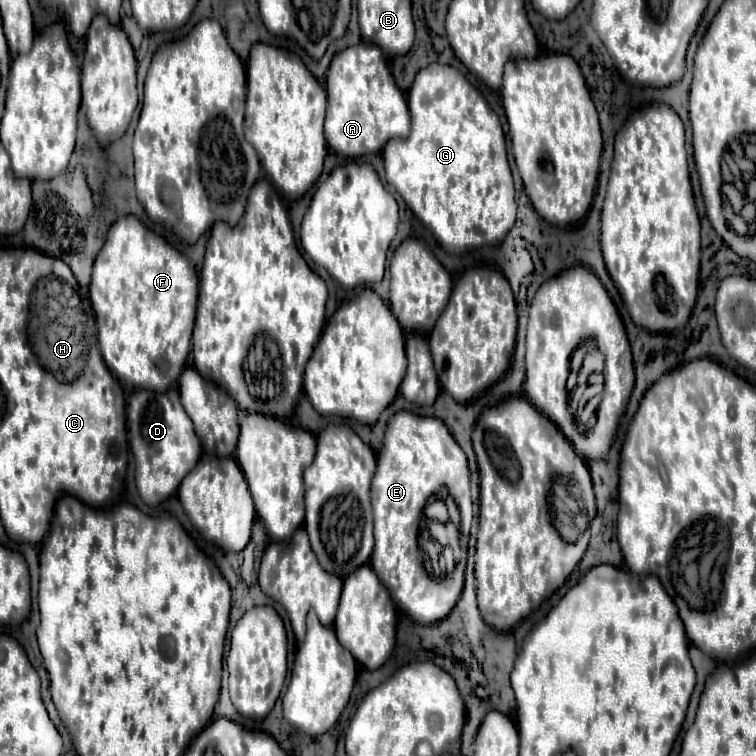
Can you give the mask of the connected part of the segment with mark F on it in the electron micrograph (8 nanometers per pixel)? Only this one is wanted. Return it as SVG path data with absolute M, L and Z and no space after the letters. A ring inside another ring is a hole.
M126 215L112 223L106 241L94 261L90 283L90 302L98 323L98 347L100 353L118 381L126 381L134 387L166 391L178 381L184 369L192 343L192 325L198 299L198 275L172 243L148 229L138 217ZM166 359L170 369L166 375L158 371L158 361Z

